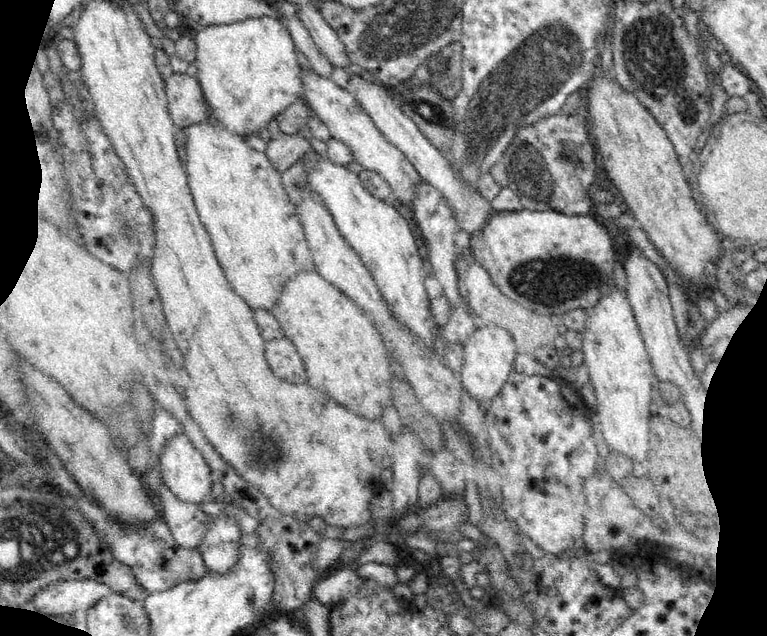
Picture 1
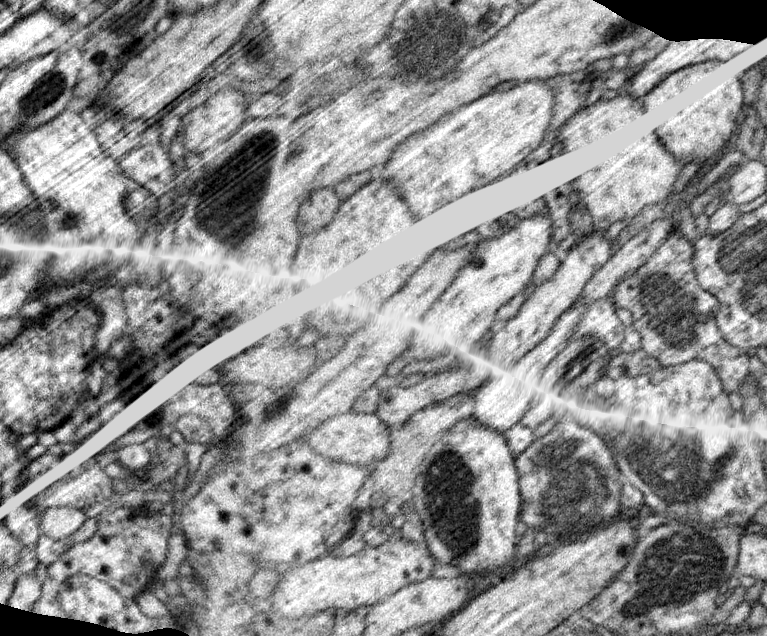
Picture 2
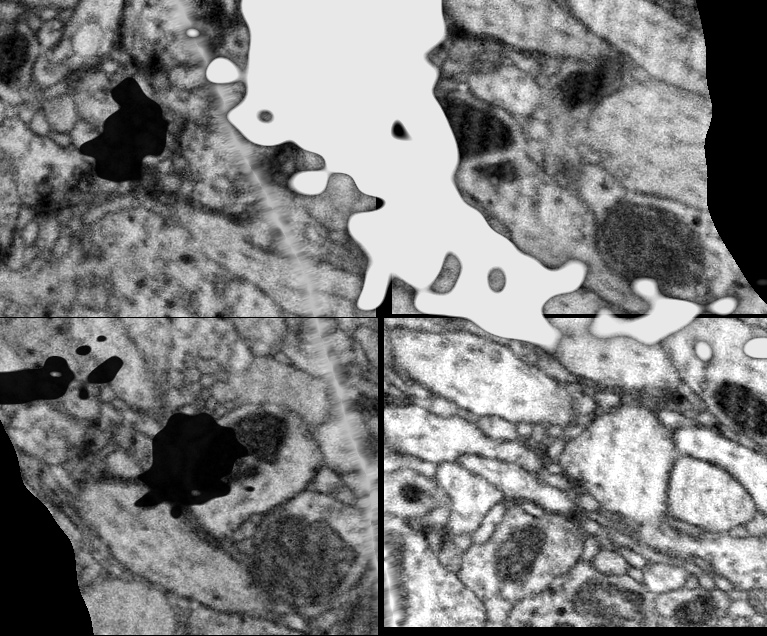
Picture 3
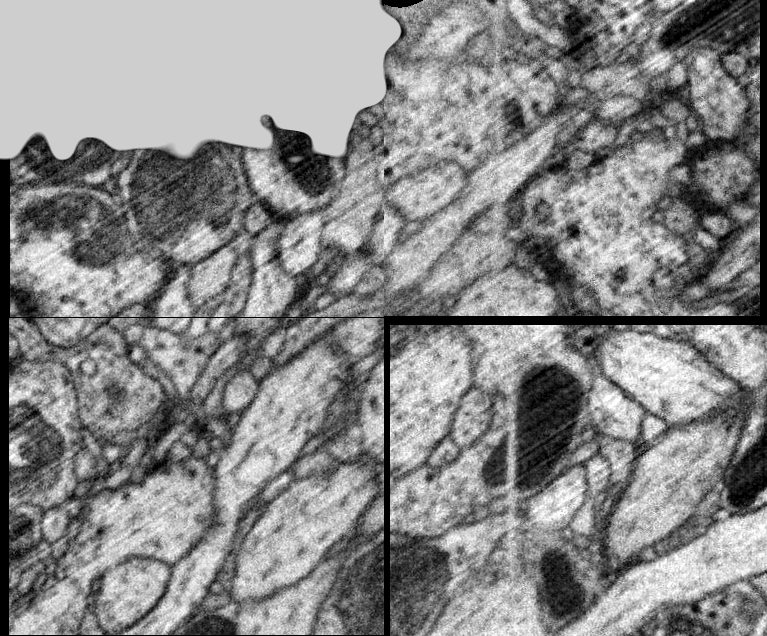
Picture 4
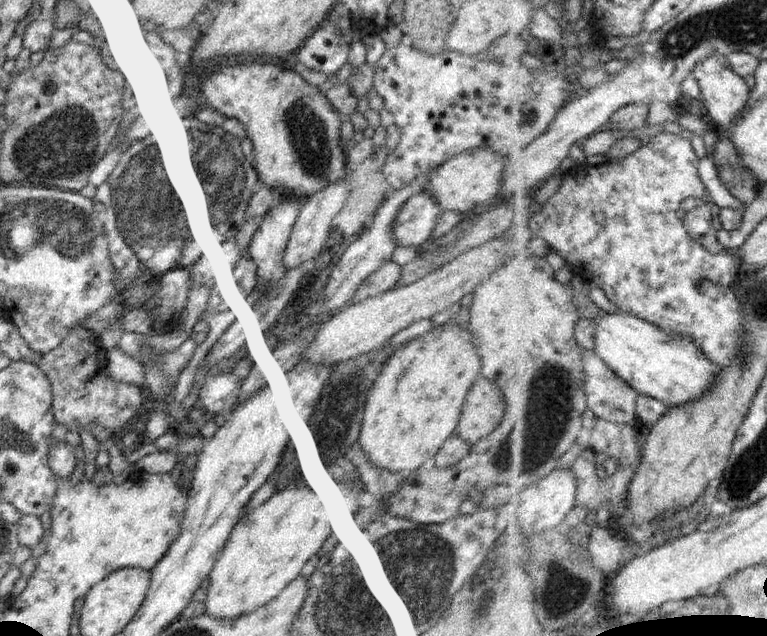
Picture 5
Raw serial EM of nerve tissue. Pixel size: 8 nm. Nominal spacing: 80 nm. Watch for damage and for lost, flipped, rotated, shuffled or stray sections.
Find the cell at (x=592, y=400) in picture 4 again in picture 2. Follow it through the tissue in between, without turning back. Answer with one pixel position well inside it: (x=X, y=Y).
(x=148, y=164)

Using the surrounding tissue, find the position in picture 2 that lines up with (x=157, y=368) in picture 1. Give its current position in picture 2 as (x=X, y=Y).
(x=297, y=88)

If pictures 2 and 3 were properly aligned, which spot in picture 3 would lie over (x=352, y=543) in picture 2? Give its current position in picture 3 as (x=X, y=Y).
(x=171, y=370)

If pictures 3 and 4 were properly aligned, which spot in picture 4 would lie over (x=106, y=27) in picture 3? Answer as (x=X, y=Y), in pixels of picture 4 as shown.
(x=728, y=120)

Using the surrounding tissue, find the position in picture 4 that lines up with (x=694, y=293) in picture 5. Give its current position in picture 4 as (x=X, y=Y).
(x=675, y=296)

